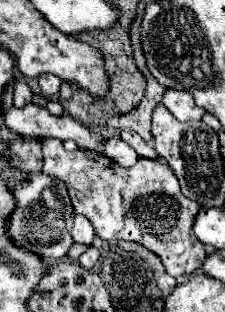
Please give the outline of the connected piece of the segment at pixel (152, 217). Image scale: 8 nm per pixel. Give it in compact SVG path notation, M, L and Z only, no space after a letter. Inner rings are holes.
M60 140L44 142L44 174L56 176L68 188L76 214L86 216L102 240L128 240L152 250L170 276L198 272L206 252L202 242L192 234L198 204L180 192L174 172L158 162L140 158L136 166L122 168L94 150L64 150Z

